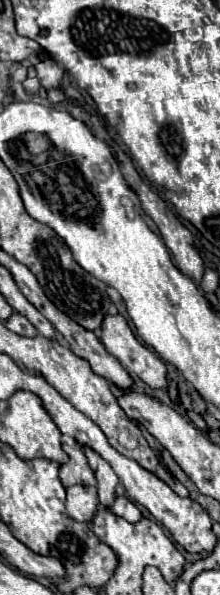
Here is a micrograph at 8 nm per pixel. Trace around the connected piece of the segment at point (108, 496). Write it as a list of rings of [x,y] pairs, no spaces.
[[[84,447],[84,453],[86,453],[88,463],[94,469],[96,479],[98,479],[98,497],[100,497],[100,503],[110,509],[112,503],[114,503],[114,499],[116,499],[116,485],[120,483],[120,479],[112,471],[112,467],[98,453],[94,453],[88,447]]]

